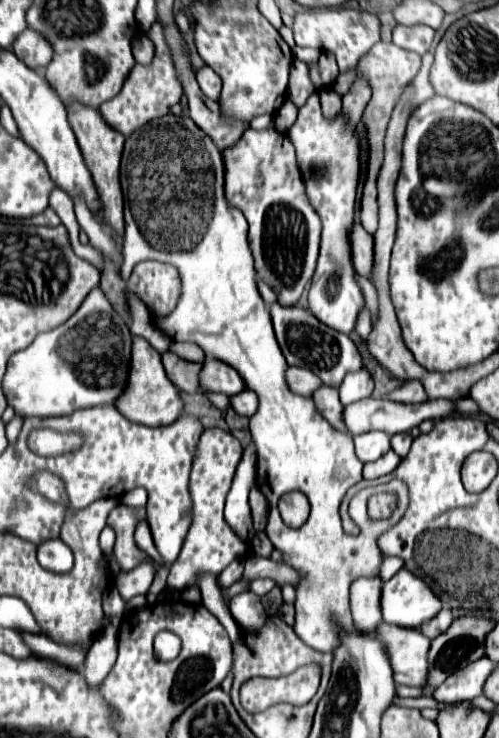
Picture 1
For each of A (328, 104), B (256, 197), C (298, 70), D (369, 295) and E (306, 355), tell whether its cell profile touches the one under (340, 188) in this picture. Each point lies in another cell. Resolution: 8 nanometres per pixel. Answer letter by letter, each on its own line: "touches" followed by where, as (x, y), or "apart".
A: touches (321, 109)
B: touches (313, 208)
C: touches (307, 98)
D: touches (360, 289)
E: touches (323, 322)

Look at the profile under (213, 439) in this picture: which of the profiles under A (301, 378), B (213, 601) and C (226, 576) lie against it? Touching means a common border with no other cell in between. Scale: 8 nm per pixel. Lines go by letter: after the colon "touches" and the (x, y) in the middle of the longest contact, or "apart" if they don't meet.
A: apart
B: touches (201, 573)
C: touches (229, 564)

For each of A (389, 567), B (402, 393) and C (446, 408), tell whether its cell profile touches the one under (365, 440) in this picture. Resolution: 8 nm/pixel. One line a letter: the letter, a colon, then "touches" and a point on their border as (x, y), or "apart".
A: apart
B: apart
C: touches (373, 430)

